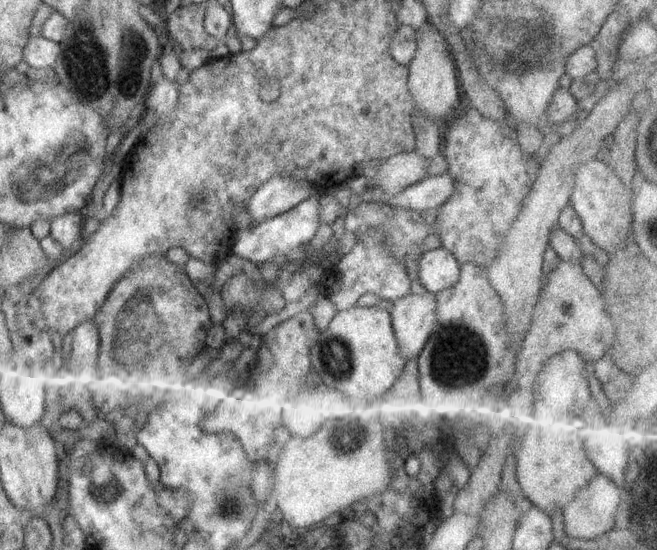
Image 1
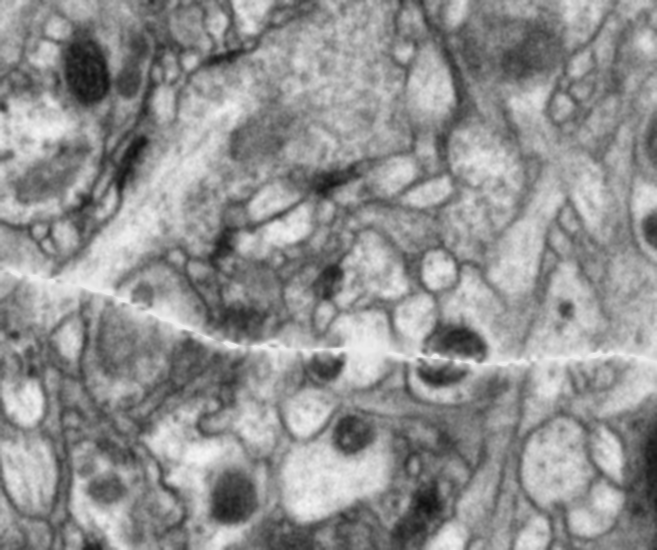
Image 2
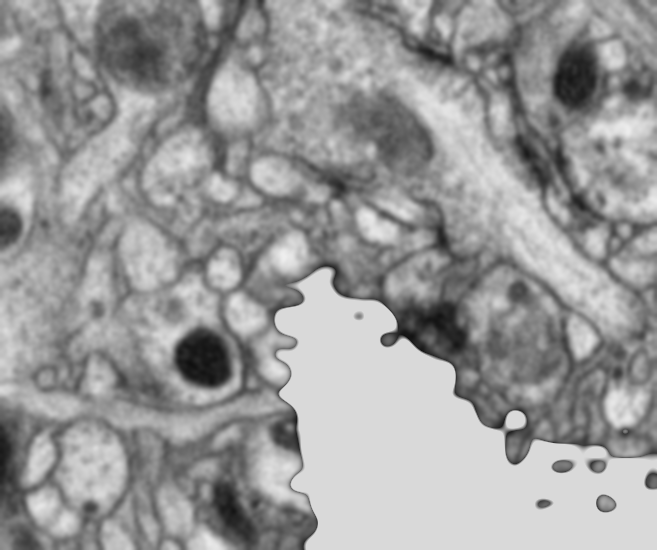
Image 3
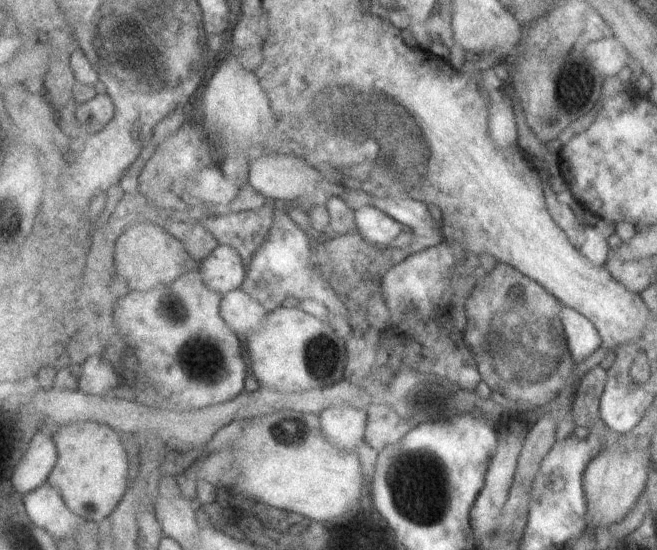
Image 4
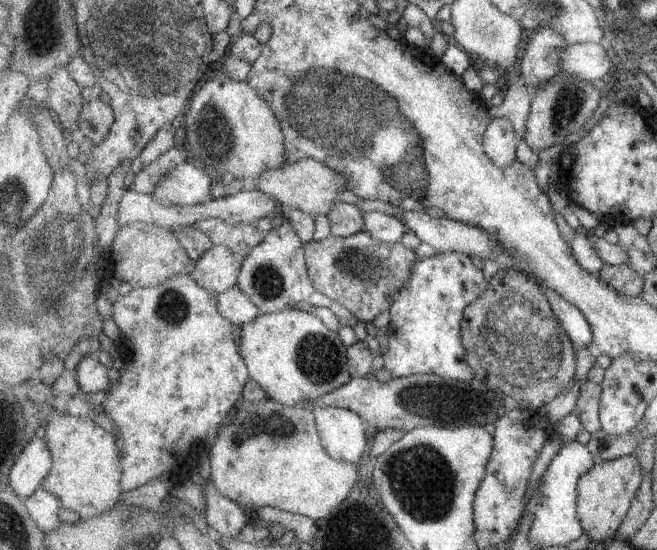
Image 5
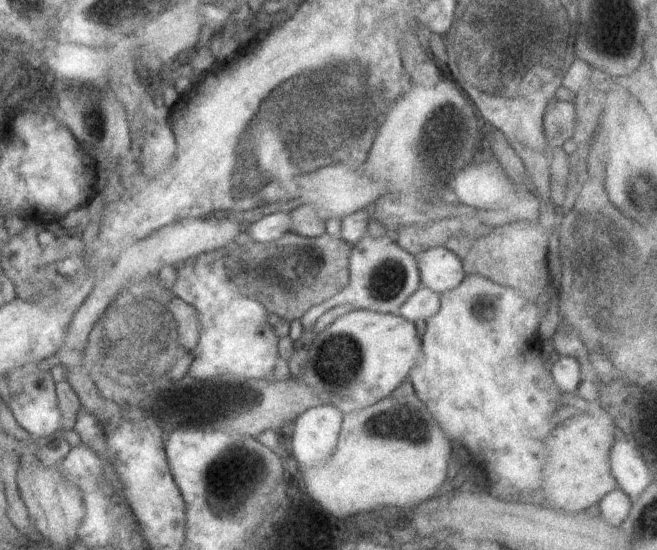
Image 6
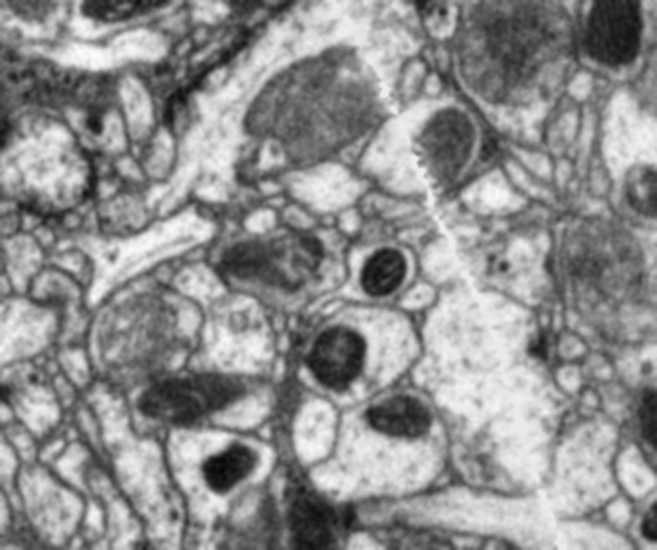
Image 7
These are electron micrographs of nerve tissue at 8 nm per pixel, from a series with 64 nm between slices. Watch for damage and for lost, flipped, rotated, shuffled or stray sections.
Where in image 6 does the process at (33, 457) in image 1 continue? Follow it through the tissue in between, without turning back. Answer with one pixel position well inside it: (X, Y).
(52, 503)

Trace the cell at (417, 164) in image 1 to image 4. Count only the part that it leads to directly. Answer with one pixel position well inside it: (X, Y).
(288, 178)

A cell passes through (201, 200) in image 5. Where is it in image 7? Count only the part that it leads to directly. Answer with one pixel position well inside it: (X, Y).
(488, 195)

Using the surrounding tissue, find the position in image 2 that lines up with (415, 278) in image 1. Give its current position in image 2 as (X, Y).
(414, 278)

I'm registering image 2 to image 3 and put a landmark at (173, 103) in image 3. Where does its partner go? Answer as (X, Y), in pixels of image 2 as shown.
(489, 104)

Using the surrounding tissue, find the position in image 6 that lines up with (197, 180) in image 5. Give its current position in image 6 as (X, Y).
(459, 180)

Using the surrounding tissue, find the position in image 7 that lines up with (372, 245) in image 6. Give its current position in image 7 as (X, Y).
(369, 238)

